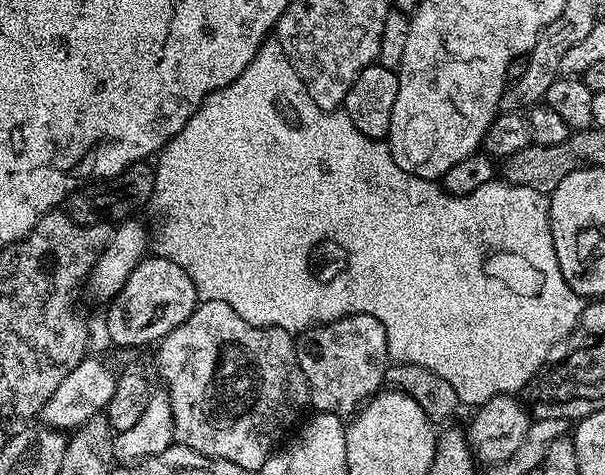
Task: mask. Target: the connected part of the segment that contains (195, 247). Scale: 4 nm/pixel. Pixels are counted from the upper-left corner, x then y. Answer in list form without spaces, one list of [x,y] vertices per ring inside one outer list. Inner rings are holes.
[[[274,37],[264,39],[263,44],[257,49],[253,61],[233,82],[225,85],[221,89],[217,89],[212,95],[208,95],[207,98],[203,100],[203,104],[187,118],[185,126],[163,146],[162,151],[158,152],[157,160],[158,159],[159,163],[156,162],[154,164],[155,188],[151,194],[151,202],[149,204],[150,210],[153,209],[159,214],[159,232],[157,232],[156,235],[154,232],[153,235],[154,250],[162,255],[163,258],[171,259],[177,265],[181,265],[181,269],[185,269],[185,273],[189,273],[189,277],[195,286],[195,292],[198,293],[200,300],[225,301],[240,317],[245,317],[245,321],[249,321],[249,325],[276,327],[277,329],[285,329],[292,333],[298,333],[320,323],[331,323],[332,320],[340,319],[346,315],[372,315],[373,317],[377,317],[377,321],[381,321],[381,325],[385,325],[388,360],[394,361],[395,363],[421,365],[425,369],[437,373],[437,377],[445,377],[445,381],[449,381],[449,385],[453,385],[460,404],[467,406],[468,403],[471,409],[479,408],[485,401],[489,401],[497,395],[522,392],[535,374],[539,372],[543,362],[547,359],[548,353],[550,353],[566,335],[572,334],[579,326],[579,318],[581,317],[585,303],[581,296],[565,281],[565,277],[557,265],[557,253],[553,249],[553,233],[551,232],[551,205],[548,196],[544,194],[544,192],[538,191],[537,189],[529,189],[525,185],[517,185],[516,183],[492,181],[481,185],[481,189],[473,189],[473,193],[469,193],[468,195],[448,195],[438,182],[430,179],[418,179],[415,175],[405,173],[405,169],[401,169],[401,165],[397,165],[397,161],[393,161],[391,149],[387,146],[386,142],[373,140],[365,133],[361,133],[357,129],[357,125],[353,125],[353,121],[349,121],[346,111],[342,109],[322,111],[322,109],[319,108],[317,101],[313,101],[313,97],[309,97],[309,93],[305,89],[303,79],[297,73],[297,69],[293,69],[289,57],[285,57],[285,49],[281,49],[279,40]]]

